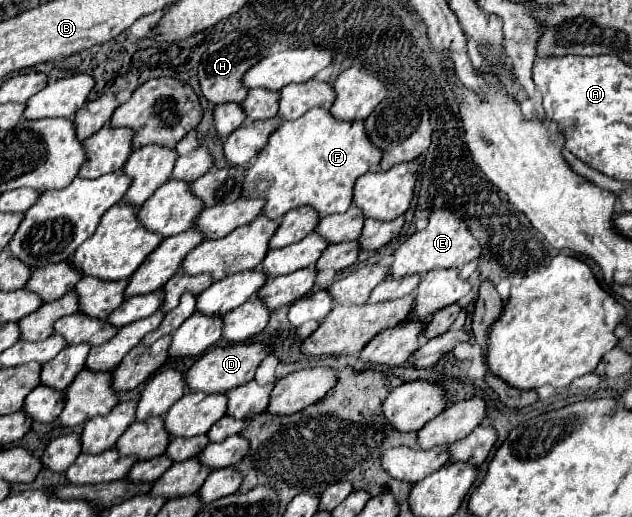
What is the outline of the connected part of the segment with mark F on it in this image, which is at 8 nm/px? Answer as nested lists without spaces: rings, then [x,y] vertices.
[[[313,108],[305,116],[283,122],[277,132],[269,136],[269,144],[261,150],[257,162],[247,170],[245,184],[243,184],[243,198],[265,198],[267,204],[263,208],[263,214],[267,218],[281,218],[289,210],[297,206],[313,206],[321,216],[333,214],[333,212],[347,212],[347,208],[353,202],[353,186],[359,176],[369,172],[373,166],[379,166],[383,152],[367,140],[365,132],[365,122],[363,120],[353,120],[353,122],[343,122],[335,120],[329,110],[323,108]]]

